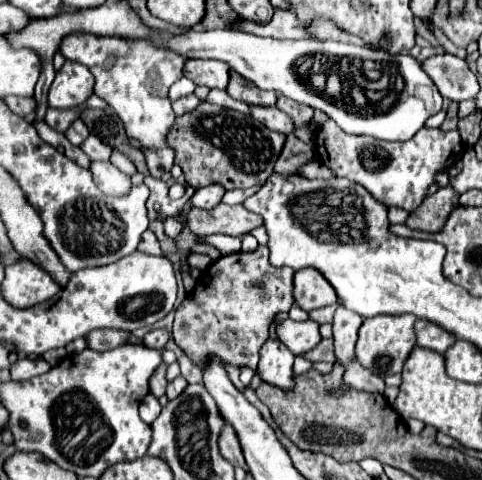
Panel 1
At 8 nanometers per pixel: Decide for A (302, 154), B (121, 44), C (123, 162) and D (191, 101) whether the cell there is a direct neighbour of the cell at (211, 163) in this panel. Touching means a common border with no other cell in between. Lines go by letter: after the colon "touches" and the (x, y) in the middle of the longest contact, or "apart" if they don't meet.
A: touches (279, 153)
B: touches (166, 140)
C: apart
D: touches (189, 111)

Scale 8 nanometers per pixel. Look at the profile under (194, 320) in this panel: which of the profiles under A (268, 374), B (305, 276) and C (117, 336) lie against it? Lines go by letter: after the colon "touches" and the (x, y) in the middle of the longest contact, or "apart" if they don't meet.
A: touches (259, 353)
B: touches (293, 288)
C: apart

